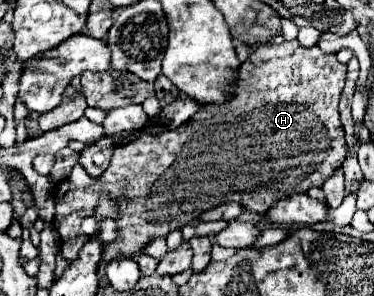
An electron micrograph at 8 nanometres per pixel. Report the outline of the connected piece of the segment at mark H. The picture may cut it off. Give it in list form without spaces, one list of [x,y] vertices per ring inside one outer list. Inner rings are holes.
[[[287,41],[287,43],[281,43],[281,45],[275,45],[275,43],[267,43],[267,45],[261,45],[261,47],[255,47],[253,53],[249,55],[249,59],[241,65],[239,69],[239,79],[237,79],[237,95],[223,103],[223,105],[201,105],[199,111],[193,115],[191,121],[187,121],[185,125],[181,125],[179,129],[175,131],[165,131],[161,129],[159,135],[149,135],[147,129],[141,131],[139,139],[127,143],[127,145],[119,145],[115,147],[115,153],[113,153],[113,159],[111,159],[111,165],[107,167],[107,171],[99,177],[99,179],[93,179],[87,175],[87,171],[77,165],[73,169],[73,173],[55,185],[55,207],[57,207],[57,213],[55,213],[55,219],[53,219],[53,225],[57,229],[61,237],[61,253],[67,261],[73,261],[77,259],[77,253],[81,251],[81,247],[89,241],[89,237],[85,233],[81,233],[81,221],[85,217],[91,217],[95,213],[95,205],[99,201],[99,197],[103,193],[111,193],[119,199],[119,211],[121,211],[121,219],[117,219],[117,225],[119,225],[119,239],[111,245],[105,245],[105,251],[103,251],[103,261],[107,263],[107,259],[113,259],[117,255],[135,255],[139,251],[143,251],[143,247],[155,239],[155,237],[165,237],[169,231],[173,229],[181,229],[183,225],[187,225],[189,221],[193,219],[199,219],[201,213],[221,205],[221,203],[227,203],[227,201],[237,201],[241,203],[245,209],[253,211],[253,213],[259,213],[263,215],[275,201],[279,199],[285,199],[289,195],[295,195],[295,193],[307,193],[311,187],[323,187],[323,183],[337,171],[341,169],[343,161],[345,161],[345,155],[347,155],[347,141],[345,141],[345,131],[341,127],[341,121],[339,121],[339,111],[337,111],[337,105],[339,105],[339,95],[341,95],[341,89],[345,85],[345,75],[347,75],[347,65],[345,63],[339,63],[335,55],[327,55],[323,53],[319,47],[311,47],[311,49],[305,49],[301,47],[297,41]],[[123,191],[129,191],[129,199],[123,199]]]

